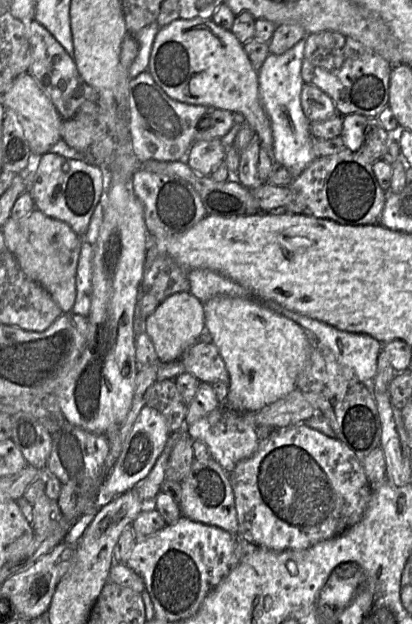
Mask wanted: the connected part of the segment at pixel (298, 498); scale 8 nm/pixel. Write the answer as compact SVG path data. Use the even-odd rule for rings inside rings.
M306 423L294 424L289 427L273 430L267 439L259 441L259 448L251 457L237 463L235 468L229 473L229 478L235 496L238 533L243 536L247 542L255 544L259 548L272 551L284 551L289 549L304 550L320 541L343 534L363 518L374 488L370 484L361 463L341 441L335 437L328 437L316 429L310 428Z

